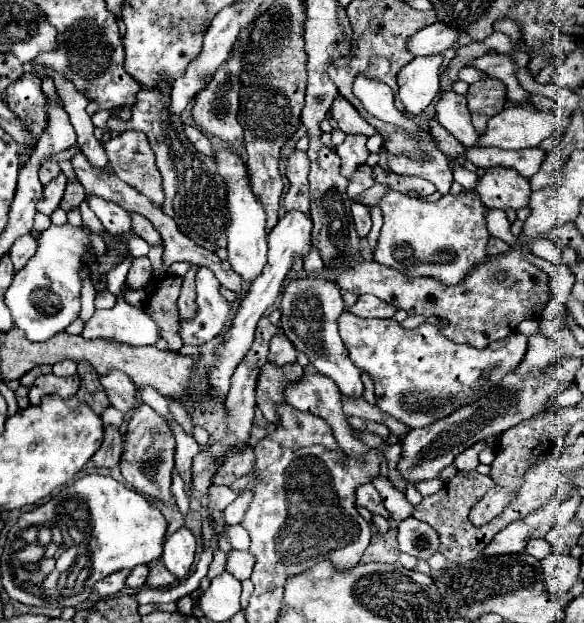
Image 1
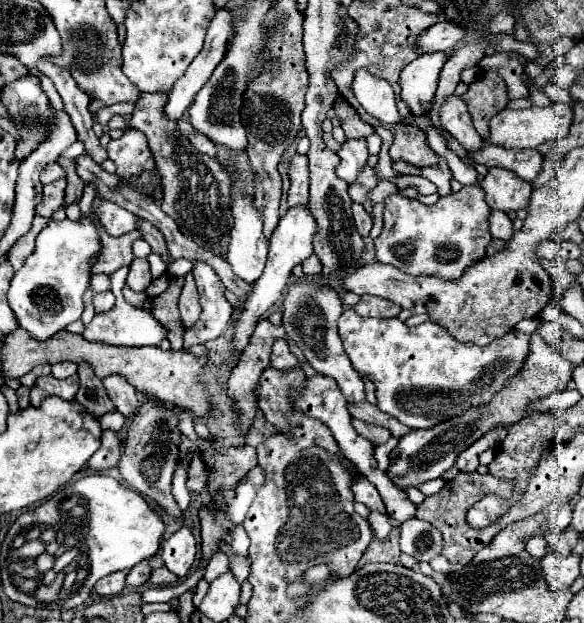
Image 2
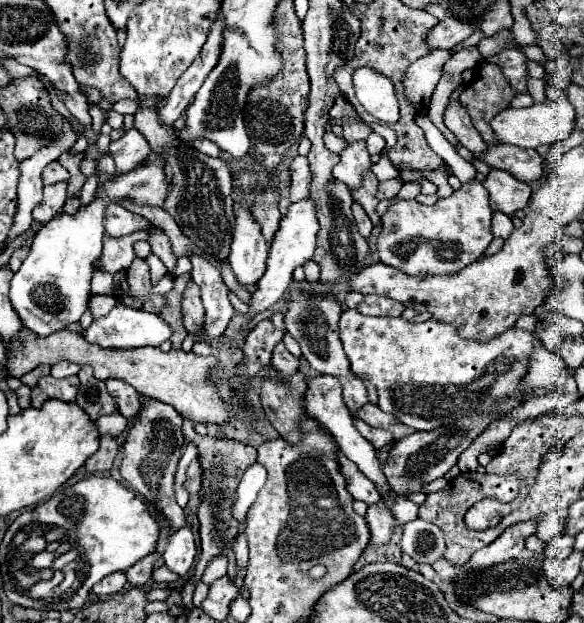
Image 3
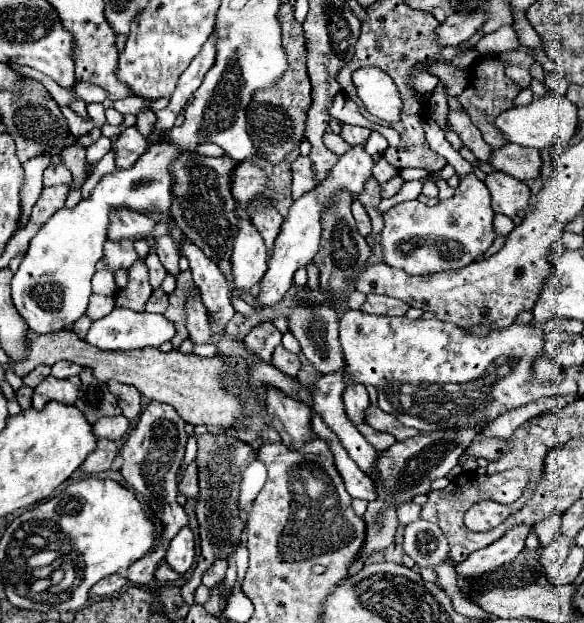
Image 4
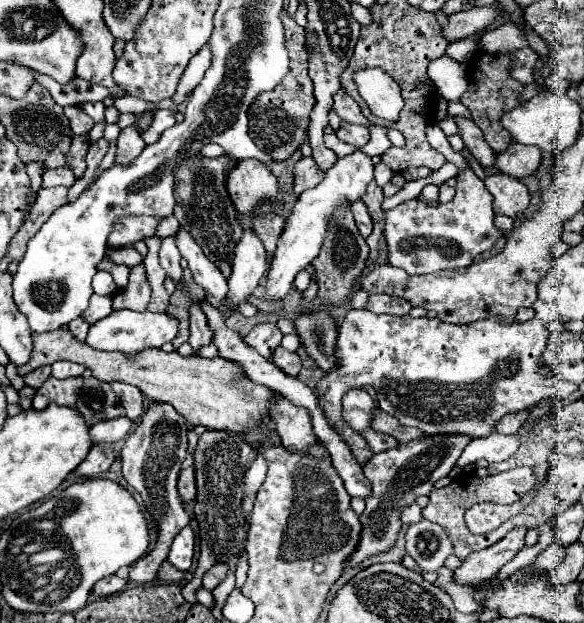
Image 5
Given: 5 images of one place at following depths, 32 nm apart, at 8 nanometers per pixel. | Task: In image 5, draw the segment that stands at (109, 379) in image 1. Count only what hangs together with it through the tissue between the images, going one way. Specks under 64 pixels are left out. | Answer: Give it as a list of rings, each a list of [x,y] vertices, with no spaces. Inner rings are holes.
[[[112,382],[110,384],[112,390],[120,396],[124,408],[126,408],[126,416],[132,418],[134,422],[142,418],[142,414],[146,412],[144,408],[144,394],[136,388],[136,386],[130,386],[130,384],[120,384],[120,382]]]

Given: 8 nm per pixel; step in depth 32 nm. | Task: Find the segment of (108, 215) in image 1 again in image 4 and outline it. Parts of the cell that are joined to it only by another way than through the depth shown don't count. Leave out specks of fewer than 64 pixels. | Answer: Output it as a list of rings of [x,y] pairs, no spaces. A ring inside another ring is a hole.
[[[116,214],[108,228],[108,240],[122,242],[134,240],[136,236],[150,236],[156,222],[146,214]]]

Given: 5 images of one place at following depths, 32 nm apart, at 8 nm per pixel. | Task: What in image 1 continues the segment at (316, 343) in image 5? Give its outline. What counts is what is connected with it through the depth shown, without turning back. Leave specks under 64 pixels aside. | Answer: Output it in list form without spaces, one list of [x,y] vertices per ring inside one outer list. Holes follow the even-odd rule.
[[[308,274],[304,278],[292,280],[282,294],[282,320],[280,326],[284,328],[284,334],[288,340],[308,356],[310,364],[324,376],[330,376],[340,392],[348,398],[362,398],[364,394],[364,384],[360,380],[360,370],[352,364],[348,358],[348,350],[342,344],[342,338],[338,334],[336,320],[344,312],[344,300],[340,296],[340,290],[336,284]]]

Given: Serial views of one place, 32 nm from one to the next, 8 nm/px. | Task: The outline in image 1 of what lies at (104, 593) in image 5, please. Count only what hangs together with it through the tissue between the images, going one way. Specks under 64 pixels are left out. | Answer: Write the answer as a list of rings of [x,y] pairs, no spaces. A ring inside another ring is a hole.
[[[120,570],[120,572],[116,572],[116,574],[110,574],[110,576],[102,578],[100,582],[96,582],[94,588],[96,588],[96,592],[98,592],[100,596],[104,596],[104,598],[116,596],[116,594],[124,588],[124,580],[126,580],[128,574],[130,574],[128,570]]]

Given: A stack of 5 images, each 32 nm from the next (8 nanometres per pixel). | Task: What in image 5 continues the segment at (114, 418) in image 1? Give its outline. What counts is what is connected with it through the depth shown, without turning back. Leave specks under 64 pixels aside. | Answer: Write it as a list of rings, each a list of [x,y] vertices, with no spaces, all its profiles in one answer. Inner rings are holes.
[[[116,418],[116,422],[98,422],[90,428],[92,444],[114,444],[120,438],[124,438],[132,428],[130,418]]]

